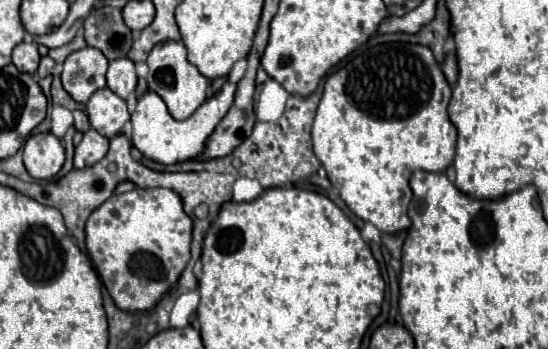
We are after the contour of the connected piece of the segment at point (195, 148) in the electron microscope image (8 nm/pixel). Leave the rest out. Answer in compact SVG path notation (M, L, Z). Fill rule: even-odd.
M226 81L222 85L222 89L218 93L214 93L212 99L202 103L188 119L176 121L168 113L164 101L158 95L154 95L154 91L148 91L144 97L138 99L136 111L132 113L132 135L130 135L132 145L144 157L148 157L148 159L152 159L156 163L164 163L164 165L194 159L194 157L198 157L202 153L204 141L210 135L210 131L214 131L214 127L220 123L220 119L230 109L230 105L234 101L234 95L236 95L236 83Z

